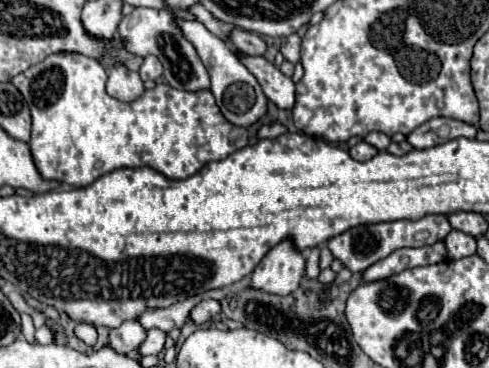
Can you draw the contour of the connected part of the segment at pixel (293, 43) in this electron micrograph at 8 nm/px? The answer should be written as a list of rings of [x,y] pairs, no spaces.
[[[293,33],[293,35],[289,35],[289,37],[283,39],[283,43],[281,43],[281,53],[283,53],[285,59],[291,61],[291,63],[299,63],[299,61],[301,61],[301,39],[299,39],[297,33]]]

